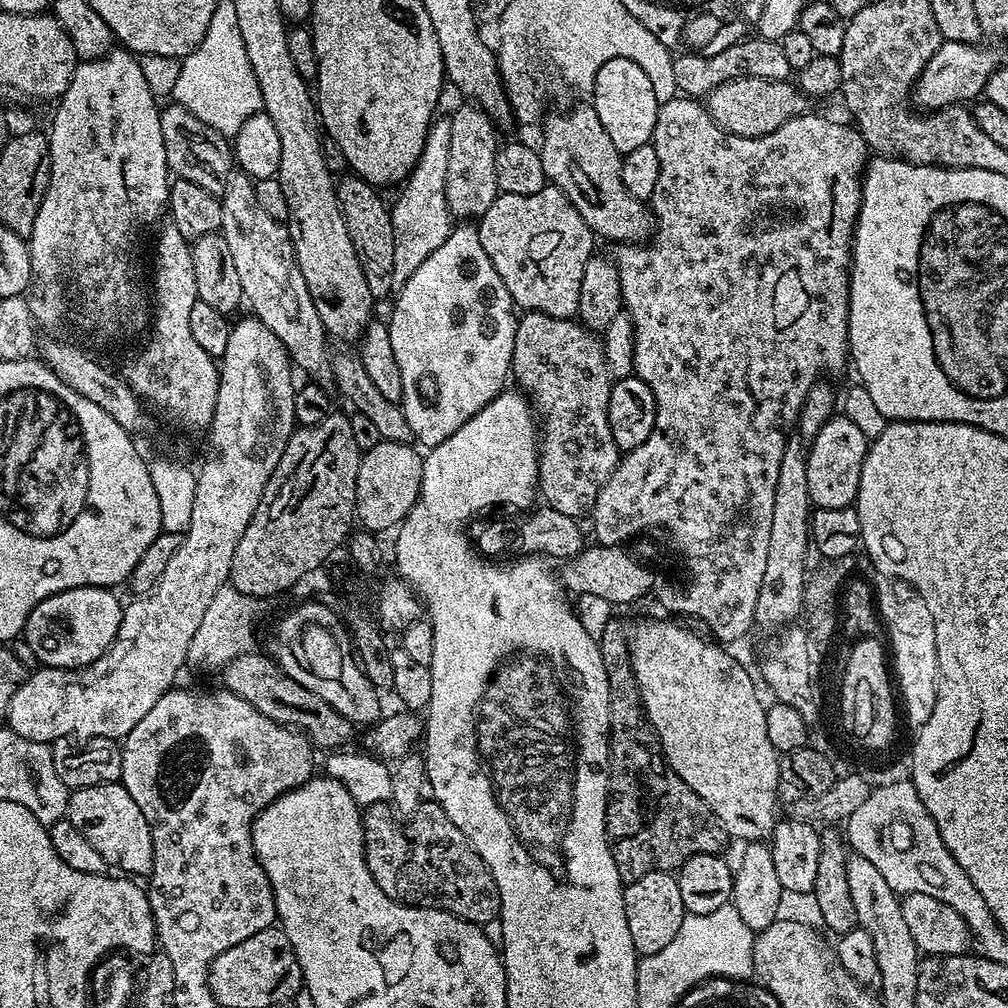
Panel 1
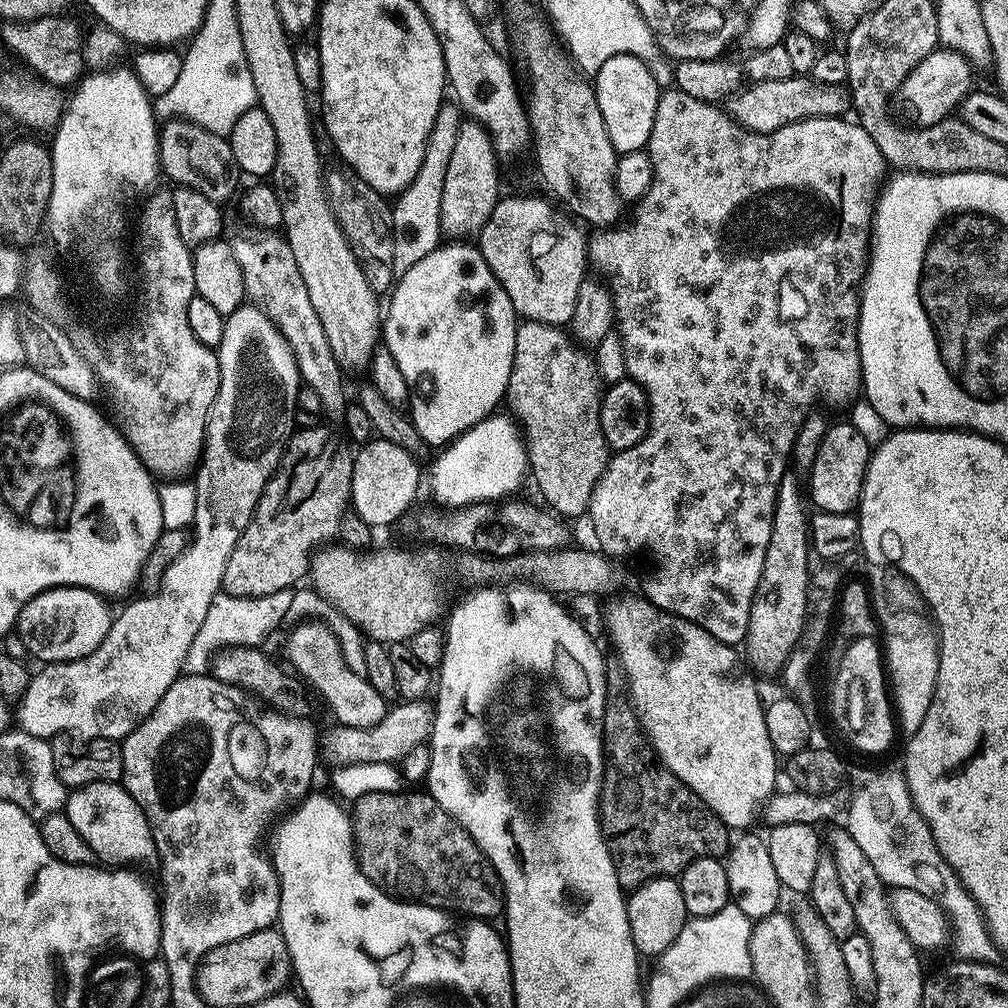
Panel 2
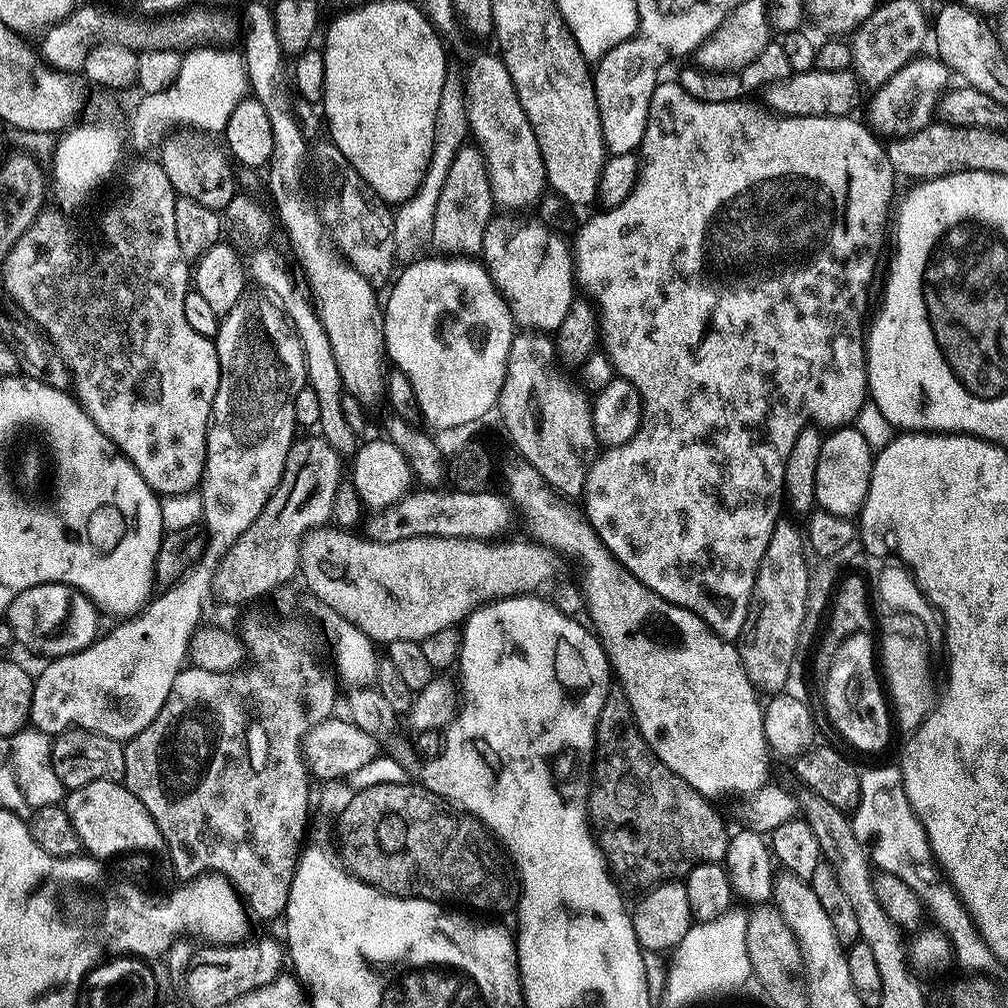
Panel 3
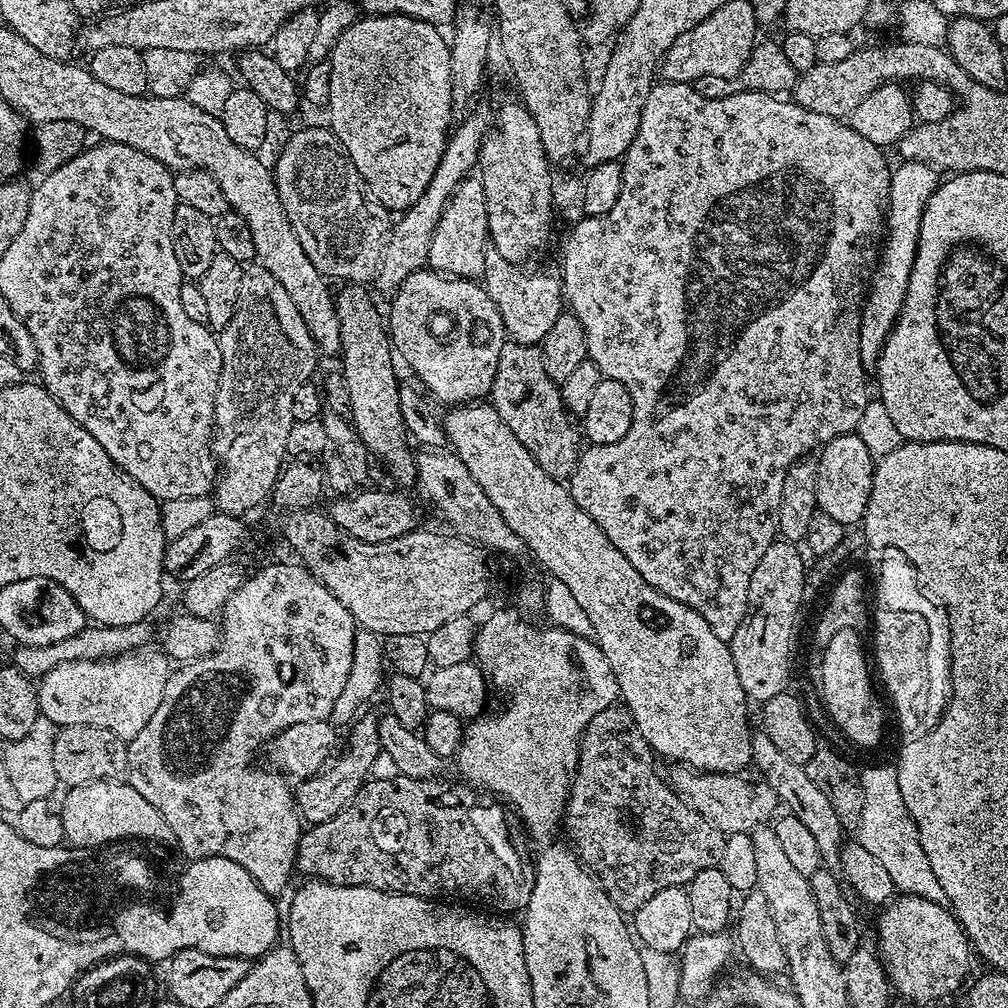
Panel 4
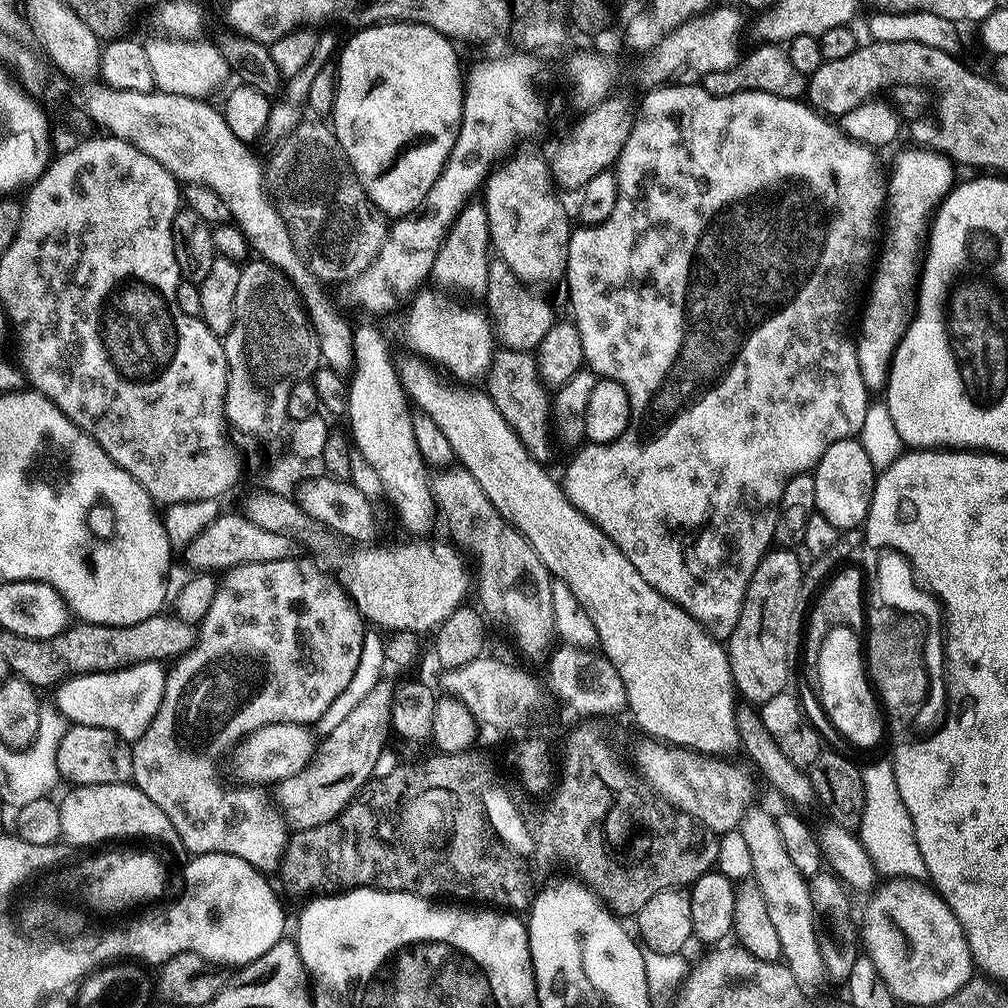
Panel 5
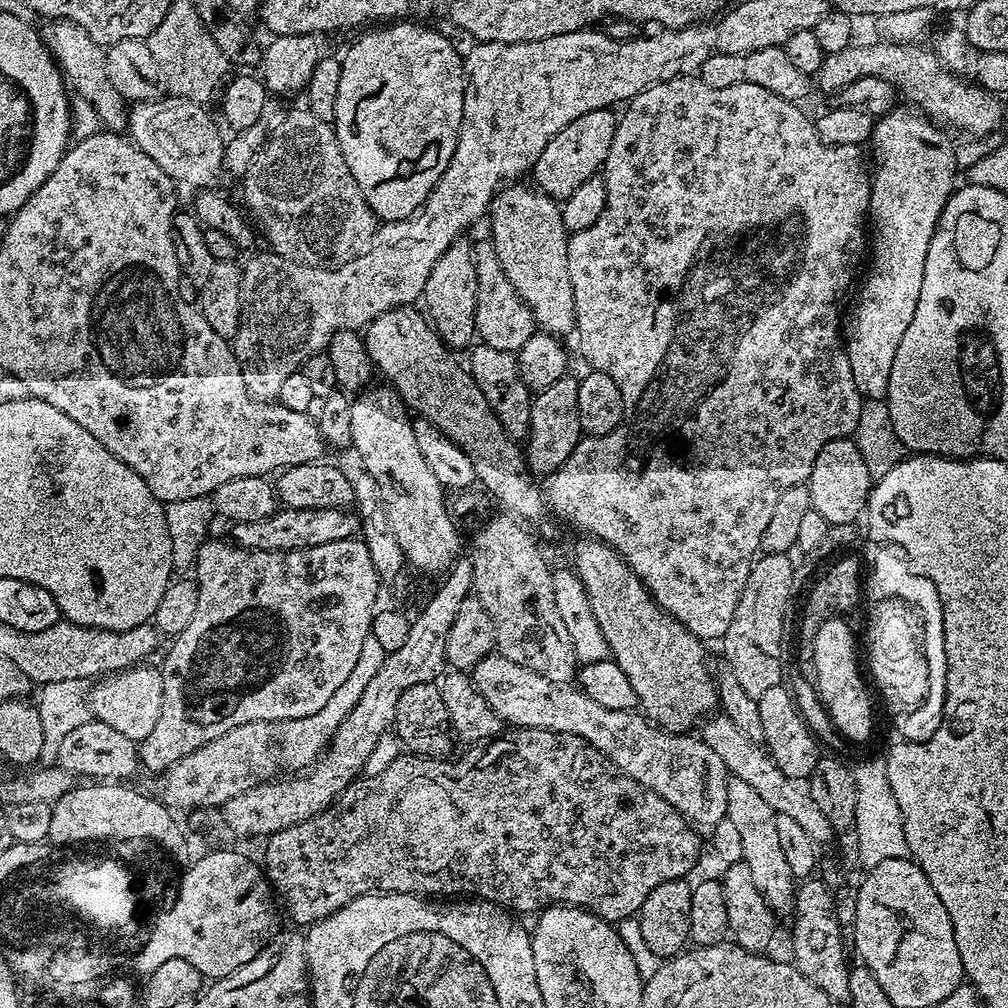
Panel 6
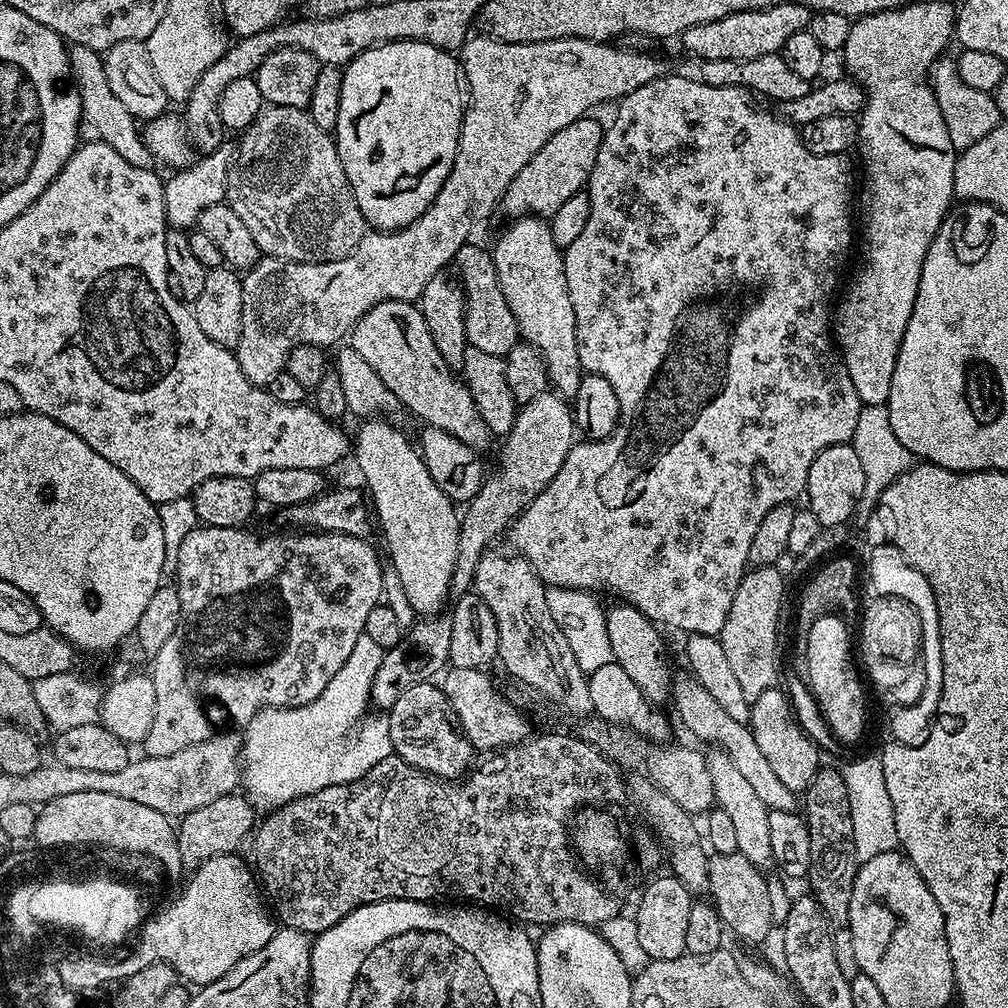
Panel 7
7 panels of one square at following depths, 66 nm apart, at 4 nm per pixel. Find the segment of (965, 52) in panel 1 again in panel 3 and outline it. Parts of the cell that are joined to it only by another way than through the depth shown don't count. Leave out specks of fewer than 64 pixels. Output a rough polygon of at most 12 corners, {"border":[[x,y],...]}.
{"border":[[913,58],[875,89],[866,123],[899,138],[933,123],[950,69]]}

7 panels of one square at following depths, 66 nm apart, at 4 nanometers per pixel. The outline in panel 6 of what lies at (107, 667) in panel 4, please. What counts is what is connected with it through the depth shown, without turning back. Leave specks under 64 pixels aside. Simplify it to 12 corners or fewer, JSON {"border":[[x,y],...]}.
{"border":[[155,667],[109,675],[91,715],[137,742],[162,714]]}

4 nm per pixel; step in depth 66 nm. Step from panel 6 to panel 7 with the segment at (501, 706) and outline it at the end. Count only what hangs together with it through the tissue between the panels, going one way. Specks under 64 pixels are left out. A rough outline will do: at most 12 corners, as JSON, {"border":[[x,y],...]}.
{"border":[[592,720],[591,739],[682,810],[713,807],[703,751]]}

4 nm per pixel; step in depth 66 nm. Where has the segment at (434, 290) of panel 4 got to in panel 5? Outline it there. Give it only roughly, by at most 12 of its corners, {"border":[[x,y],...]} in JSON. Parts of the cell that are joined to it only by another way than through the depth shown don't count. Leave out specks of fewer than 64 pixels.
{"border":[[434,292],[411,301],[408,330],[459,381],[487,371],[496,340],[481,312]]}

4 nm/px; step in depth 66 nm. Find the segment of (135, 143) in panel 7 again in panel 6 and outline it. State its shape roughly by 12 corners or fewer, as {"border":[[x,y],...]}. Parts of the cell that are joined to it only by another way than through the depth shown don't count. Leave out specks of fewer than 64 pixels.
{"border":[[69,23],[46,32],[67,87],[107,131],[129,111],[110,82],[105,45]]}

